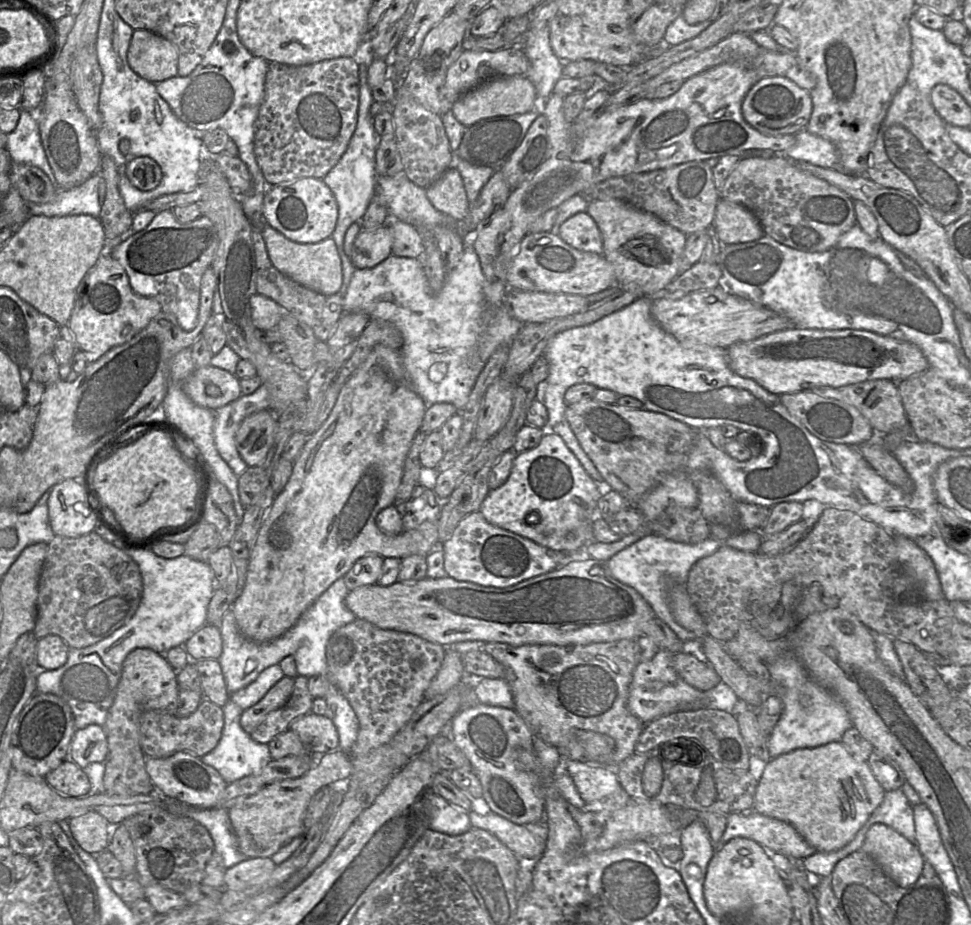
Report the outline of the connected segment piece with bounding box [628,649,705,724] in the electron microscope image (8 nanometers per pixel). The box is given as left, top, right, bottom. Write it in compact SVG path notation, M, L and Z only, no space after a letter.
M660 649L651 660L639 663L633 672L628 707L645 724L675 711L705 707L704 691L689 685L678 675L672 665L673 656Z

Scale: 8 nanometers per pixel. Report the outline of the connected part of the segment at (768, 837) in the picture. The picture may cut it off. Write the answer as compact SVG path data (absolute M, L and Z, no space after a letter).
M753 809L748 812L734 812L726 817L726 827L721 839L715 845L715 850L720 850L729 840L736 837L751 839L768 853L782 854L793 861L802 862L817 852L792 825L776 818L759 814Z

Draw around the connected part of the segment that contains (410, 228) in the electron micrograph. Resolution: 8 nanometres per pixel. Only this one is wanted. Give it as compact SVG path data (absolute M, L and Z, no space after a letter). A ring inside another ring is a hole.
M390 219L388 225L393 237L392 254L421 259L424 245L419 230L411 224L396 219Z

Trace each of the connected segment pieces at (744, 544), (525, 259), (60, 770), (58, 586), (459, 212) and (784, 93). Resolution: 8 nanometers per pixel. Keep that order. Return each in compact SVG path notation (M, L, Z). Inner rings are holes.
M760 531L737 532L726 540L709 537L697 544L684 544L668 540L660 535L646 535L627 546L606 561L611 575L634 588L650 605L656 617L661 619L683 642L694 639L694 634L682 627L674 618L668 596L672 588L685 585L689 571L696 561L709 556L722 546L745 552L756 552L762 541Z
M553 231L528 233L524 236L508 269L507 283L509 288L516 290L584 297L617 285L614 269L602 254L577 250Z
M70 759L61 762L45 779L54 790L66 796L83 797L92 789L84 770Z
M94 531L75 538L55 535L48 543L38 582L37 618L33 634L37 639L58 635L69 648L96 644L132 618L139 606L142 589L139 567L124 549L108 543Z
M451 166L426 188L431 204L451 219L461 223L469 212L469 201L459 171Z
M769 76L757 81L742 101L741 112L745 121L768 136L794 135L805 130L813 109L810 93L790 79Z

